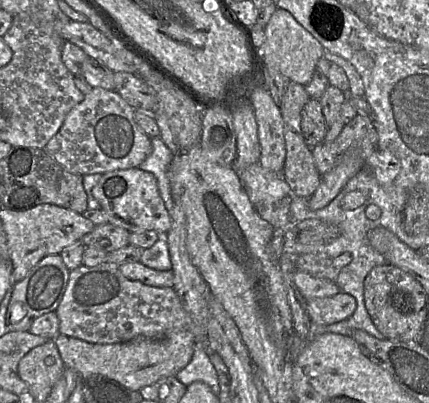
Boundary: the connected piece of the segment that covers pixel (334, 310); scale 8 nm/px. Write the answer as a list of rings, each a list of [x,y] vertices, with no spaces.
[[[342,290],[330,297],[306,301],[310,321],[324,326],[349,318],[355,312],[356,306],[356,299]]]

